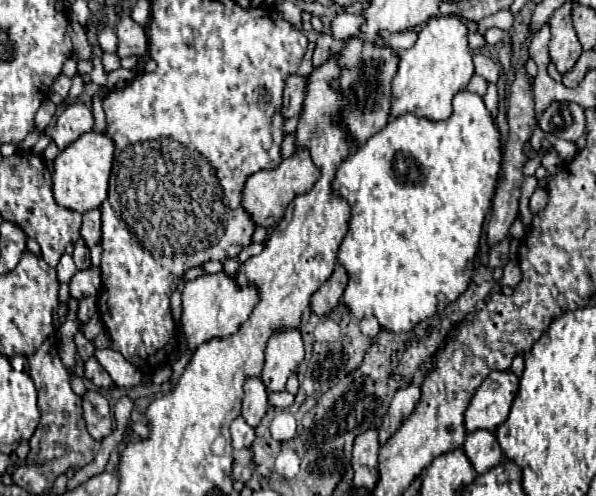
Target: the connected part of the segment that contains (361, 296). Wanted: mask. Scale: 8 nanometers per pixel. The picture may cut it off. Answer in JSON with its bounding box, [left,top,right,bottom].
[332,92,502,332]

